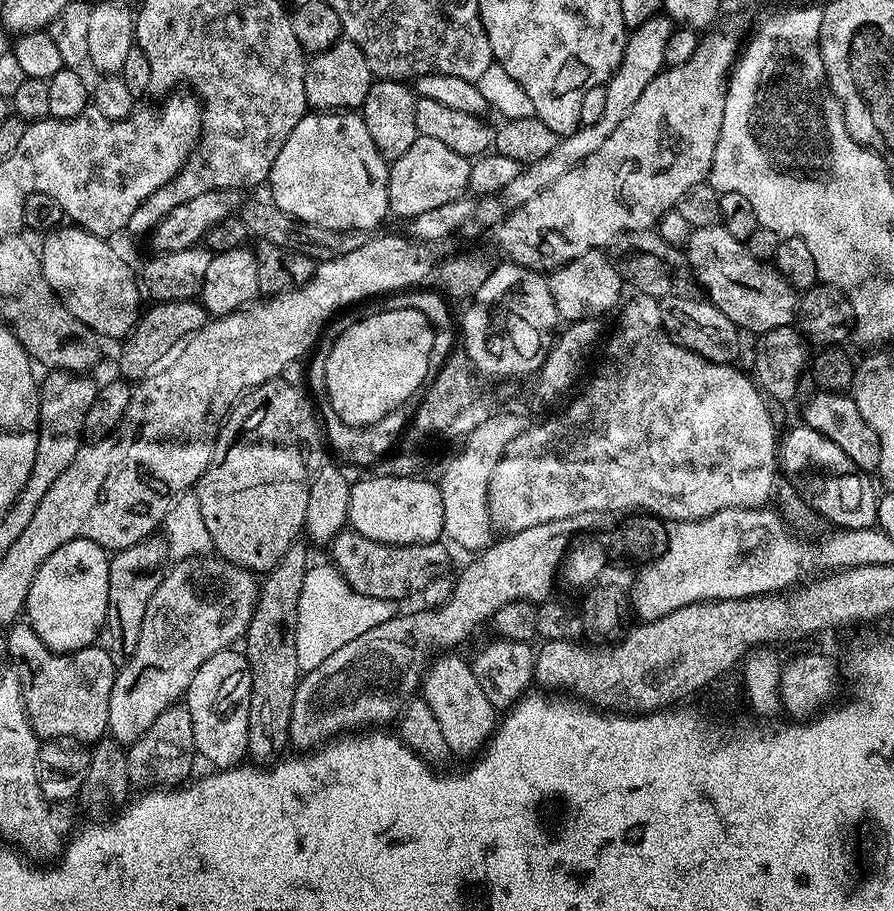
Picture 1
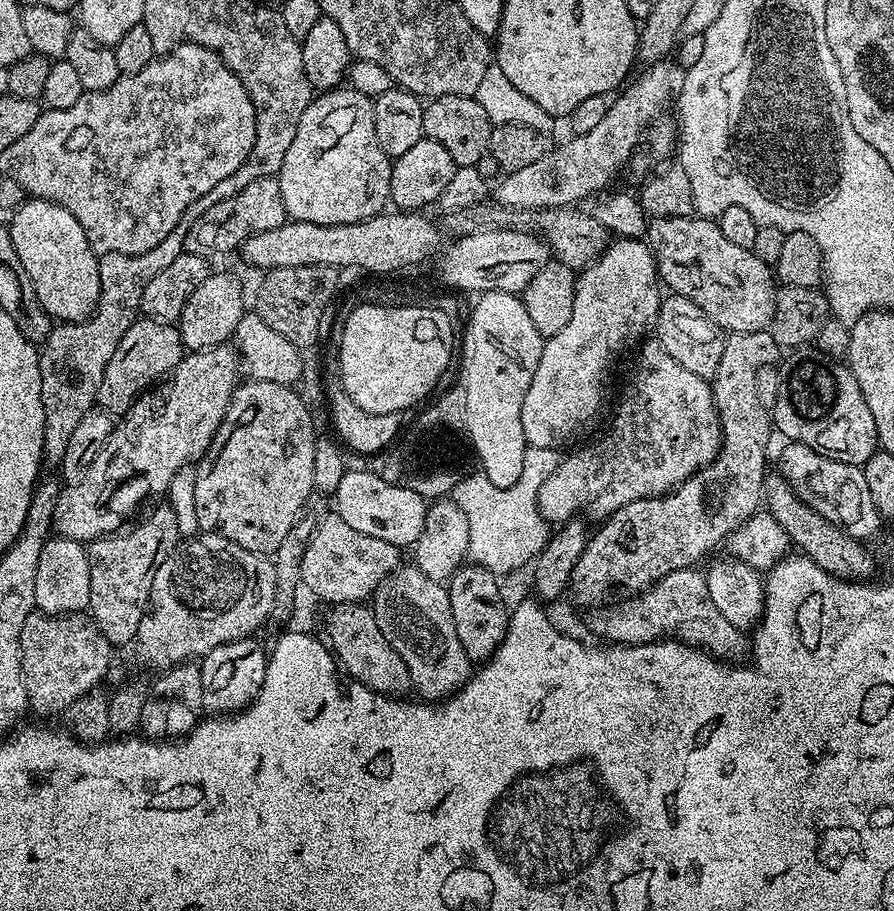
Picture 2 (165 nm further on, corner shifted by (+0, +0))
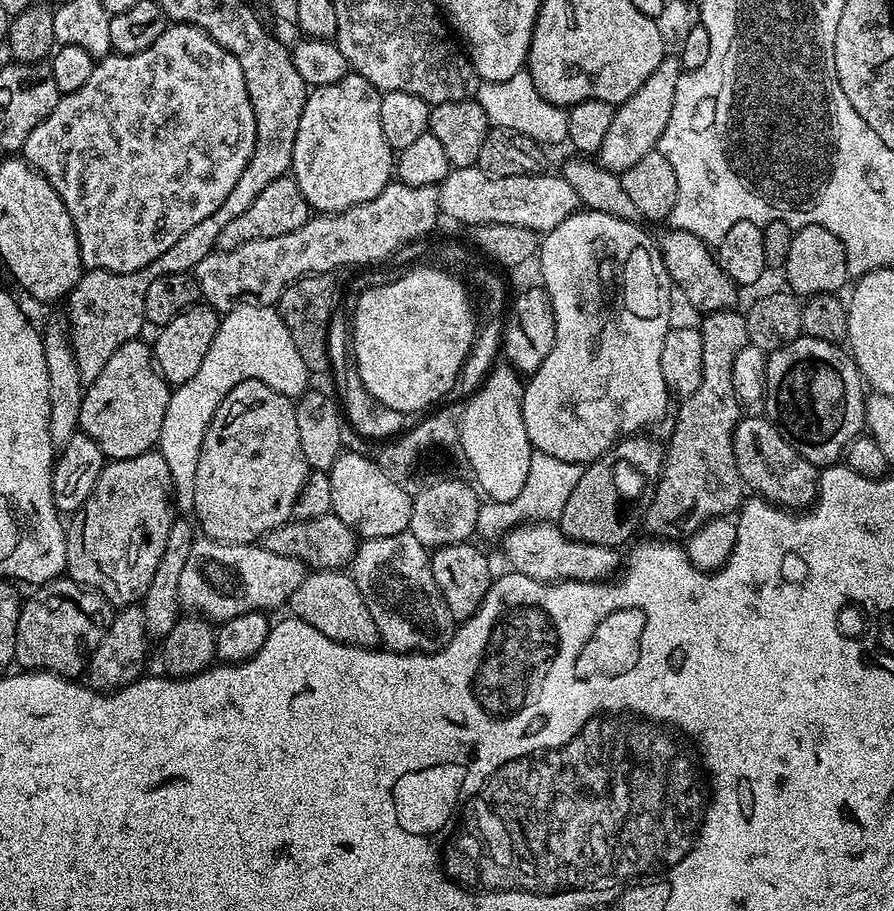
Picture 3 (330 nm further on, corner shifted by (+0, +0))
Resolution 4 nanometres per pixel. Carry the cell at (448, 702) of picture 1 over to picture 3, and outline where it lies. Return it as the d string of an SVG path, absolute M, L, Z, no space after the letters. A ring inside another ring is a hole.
M410 531L402 534L390 534L390 538L361 539L356 545L356 554L352 558L350 574L366 601L366 607L374 618L381 643L389 650L401 654L410 652L434 652L441 650L453 636L456 624L450 610L434 582L432 557L429 549L414 538Z

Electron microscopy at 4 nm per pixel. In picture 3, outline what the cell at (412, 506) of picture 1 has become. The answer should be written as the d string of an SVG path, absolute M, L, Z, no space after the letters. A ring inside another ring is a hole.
M341 451L334 466L327 471L330 478L330 498L332 512L346 526L356 533L357 537L390 538L390 534L402 534L408 531L412 517L413 497L402 486L390 482L390 478L380 469L379 463L360 452Z

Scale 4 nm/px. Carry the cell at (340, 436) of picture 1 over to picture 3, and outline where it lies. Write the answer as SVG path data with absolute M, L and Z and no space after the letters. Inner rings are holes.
M340 310L336 311L332 316L332 321L328 327L328 362L330 365L330 377L332 376L333 382L336 383L337 393L335 392L335 395L338 397L343 419L351 431L353 428L358 435L365 436L368 440L384 440L380 442L388 442L407 432L413 424L420 423L422 419L421 413L403 412L402 410L394 410L391 406L382 406L382 402L378 402L378 398L374 398L374 394L370 394L370 390L366 390L366 386L362 386L362 378L356 369L356 362L350 355L350 324L346 316L343 316L343 311Z

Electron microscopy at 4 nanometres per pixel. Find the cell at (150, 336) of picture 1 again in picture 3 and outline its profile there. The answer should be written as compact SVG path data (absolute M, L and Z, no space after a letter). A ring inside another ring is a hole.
M137 338L118 346L82 398L79 431L94 438L109 461L138 458L138 454L151 452L160 443L162 418L166 418L172 388L154 363L153 349L142 341Z

